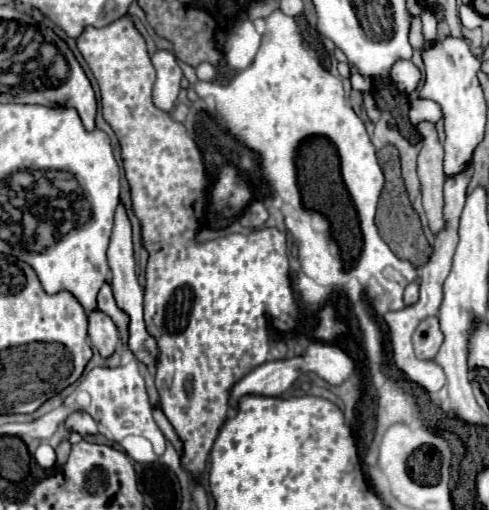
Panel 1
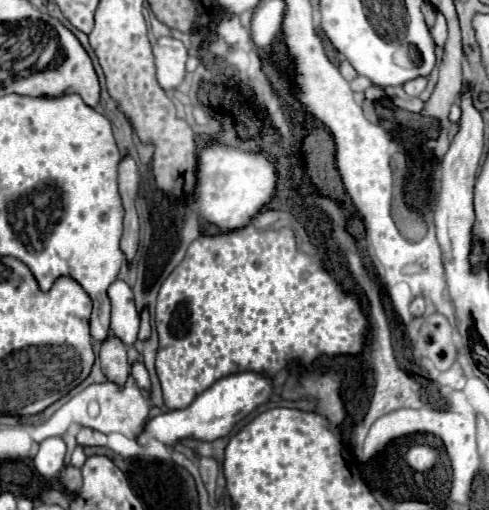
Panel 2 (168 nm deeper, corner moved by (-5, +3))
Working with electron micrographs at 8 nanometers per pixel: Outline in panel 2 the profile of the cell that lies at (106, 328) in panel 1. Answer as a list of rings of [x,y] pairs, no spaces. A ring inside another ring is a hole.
[[[110,334],[110,338],[106,342],[102,342],[100,366],[102,366],[102,372],[108,382],[116,384],[118,388],[124,388],[124,384],[130,376],[130,362],[126,356],[126,346],[114,334]]]

